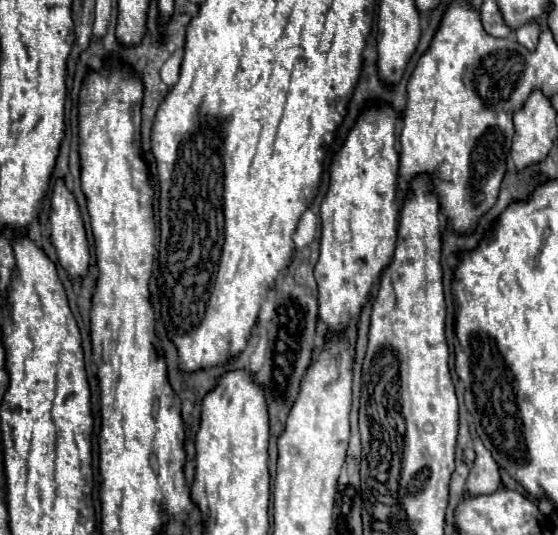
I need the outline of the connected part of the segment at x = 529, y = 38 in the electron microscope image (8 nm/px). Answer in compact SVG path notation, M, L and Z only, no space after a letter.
M529 21L527 25L521 25L521 27L515 31L515 39L517 39L523 47L527 47L529 51L533 51L533 49L537 47L539 33L541 33L539 25L537 25L535 21Z

